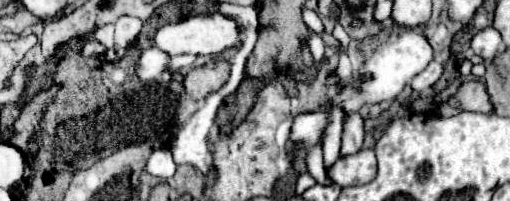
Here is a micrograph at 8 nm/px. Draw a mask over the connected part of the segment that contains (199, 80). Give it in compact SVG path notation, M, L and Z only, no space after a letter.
M210 62L204 68L192 70L186 80L184 88L186 94L190 94L194 100L204 100L208 94L220 90L230 76L230 64L226 62Z

